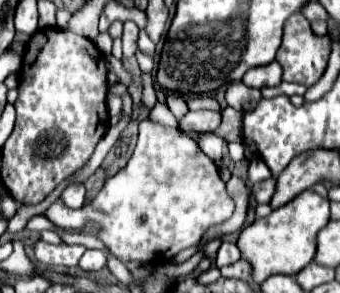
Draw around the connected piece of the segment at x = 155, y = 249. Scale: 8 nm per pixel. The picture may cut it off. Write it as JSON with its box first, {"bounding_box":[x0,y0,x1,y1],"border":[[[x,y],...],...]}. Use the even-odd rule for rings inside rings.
{"bounding_box":[45,119,235,263],"border":[[[145,119],[139,123],[139,141],[127,167],[105,181],[103,189],[93,199],[93,203],[83,205],[79,209],[71,209],[61,201],[61,197],[57,197],[55,203],[45,211],[45,215],[55,225],[71,227],[71,229],[81,229],[87,219],[97,221],[101,225],[99,239],[123,263],[127,261],[165,263],[173,259],[179,251],[197,245],[209,227],[227,221],[233,215],[233,211],[235,211],[235,201],[225,191],[225,183],[219,177],[217,165],[199,149],[199,145],[191,137],[183,139],[179,129],[165,129],[159,125],[151,125]]]}

